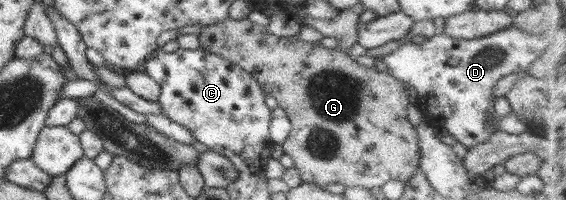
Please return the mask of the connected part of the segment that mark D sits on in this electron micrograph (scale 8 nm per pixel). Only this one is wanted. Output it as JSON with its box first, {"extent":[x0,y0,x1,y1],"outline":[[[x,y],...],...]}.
{"extent":[382,26,547,149],"outline":[[[514,26],[477,39],[455,39],[435,34],[423,43],[408,40],[382,60],[392,77],[417,91],[416,104],[425,114],[424,121],[439,131],[447,129],[449,135],[471,149],[489,139],[497,130],[486,124],[488,115],[495,113],[495,84],[509,74],[527,71],[530,64],[547,49],[542,38]]]}

